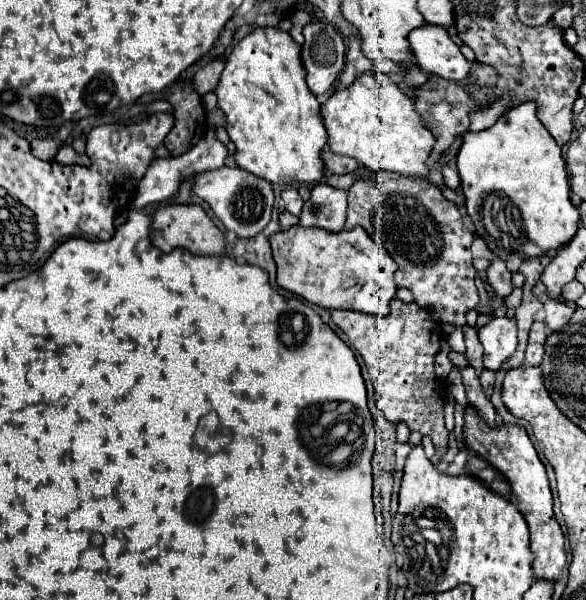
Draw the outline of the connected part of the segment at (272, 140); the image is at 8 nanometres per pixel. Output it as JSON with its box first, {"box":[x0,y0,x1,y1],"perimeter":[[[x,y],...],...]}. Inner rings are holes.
{"box":[215,27,327,185],"perimeter":[[[255,27],[245,35],[227,57],[221,79],[215,87],[219,99],[219,109],[227,115],[227,133],[237,147],[235,161],[241,169],[251,171],[275,185],[289,183],[311,183],[319,181],[323,175],[323,163],[319,151],[327,143],[327,131],[319,115],[321,103],[311,91],[307,91],[307,81],[303,75],[303,61],[299,61],[301,45],[287,33],[277,27]]]}

